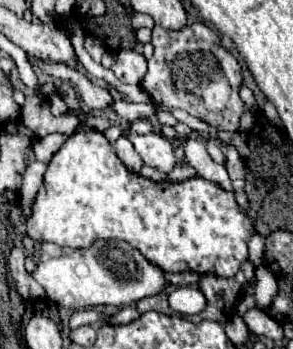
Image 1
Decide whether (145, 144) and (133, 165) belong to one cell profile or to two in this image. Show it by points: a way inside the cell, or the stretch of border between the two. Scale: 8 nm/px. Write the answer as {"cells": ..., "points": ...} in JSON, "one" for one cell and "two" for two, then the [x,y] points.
{"cells":"two","points":[[123,135],[126,136],[132,142],[134,149],[138,152],[138,155],[140,155],[142,161],[145,164]]}

